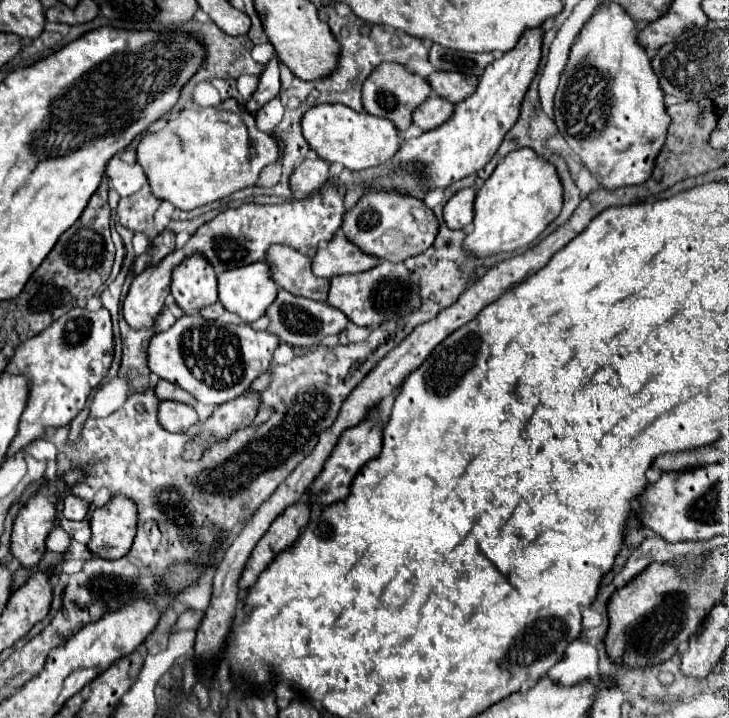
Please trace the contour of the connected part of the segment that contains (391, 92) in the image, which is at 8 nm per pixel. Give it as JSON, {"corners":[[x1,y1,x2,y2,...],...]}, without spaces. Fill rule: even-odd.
{"corners":[[384,62,382,66,374,68,374,72,366,78,364,88,362,88,362,102,364,102,364,110,368,114,388,118,398,126,400,132,404,132,412,124,414,108,420,106,430,94,432,94,432,90,430,90,430,84,426,84,426,78,406,70,404,64]]}

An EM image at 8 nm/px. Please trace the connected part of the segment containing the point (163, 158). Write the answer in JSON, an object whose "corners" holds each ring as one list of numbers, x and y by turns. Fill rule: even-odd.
{"corners":[[234,98,212,108,192,104,180,110,178,118,168,120,160,132,146,132,136,148,136,160,148,176,154,196,172,202,180,210,192,210,226,198,246,186,254,186,260,172,276,162,278,156,280,150,274,136,258,130,256,118,240,108],[220,112,224,112,224,116,220,116]]}

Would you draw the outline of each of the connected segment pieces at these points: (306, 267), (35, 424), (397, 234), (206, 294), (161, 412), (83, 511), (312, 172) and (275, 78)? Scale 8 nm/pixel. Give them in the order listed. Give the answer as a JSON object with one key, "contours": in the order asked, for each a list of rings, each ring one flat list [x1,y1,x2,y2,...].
{"contours":[[[270,246,266,252,266,264,272,268,274,280,284,290,312,298,326,300,330,290,330,280,322,280,312,274,312,258,290,248,290,246]],[[72,308,66,316,60,316,42,330,38,336,26,340,6,366,6,372,24,374,30,378,30,398,22,412,20,430,10,444,8,454,20,452,30,442,42,436,46,426,70,424,70,420,84,408,90,392,106,376,114,358,114,334,112,320,106,308,96,312,88,308]],[[396,190,366,192,342,218,342,230,350,242,388,262,404,262,408,256,416,256,430,248,438,234,438,226,438,218,422,200]],[[194,254,174,268,172,296,186,314,200,312,218,300,216,274,206,258]],[[166,400,166,402,160,402,158,406,158,422,168,432,186,432,196,420,198,420,198,414,188,404]],[[74,494,66,496,62,506,64,506,64,508,62,508,62,514,64,514,64,518,68,518,68,520,84,520,84,518,88,516,88,510,90,510,90,504,88,504,86,500,74,496]],[[306,158,290,176,290,188,298,196,308,196,320,190,330,178,330,164,322,158]],[[272,58,272,60,266,64,264,72,260,74,258,90,254,92,254,96,252,96,252,100,246,104,246,108,254,104,256,110,258,110,258,108,262,108,266,102,270,102,272,98,276,98,278,94,280,94,280,60,278,60,278,58]]]}

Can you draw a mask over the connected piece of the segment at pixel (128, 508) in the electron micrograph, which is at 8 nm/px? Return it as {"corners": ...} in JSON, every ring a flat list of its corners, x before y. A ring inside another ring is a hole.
{"corners":[[124,496,110,498,110,502,104,508,96,508,92,512,90,528,92,528,92,538,88,542,88,548,92,550,94,556,108,558,108,560,122,558,132,548,132,540,136,534,136,506,134,506,134,502,130,502]]}

